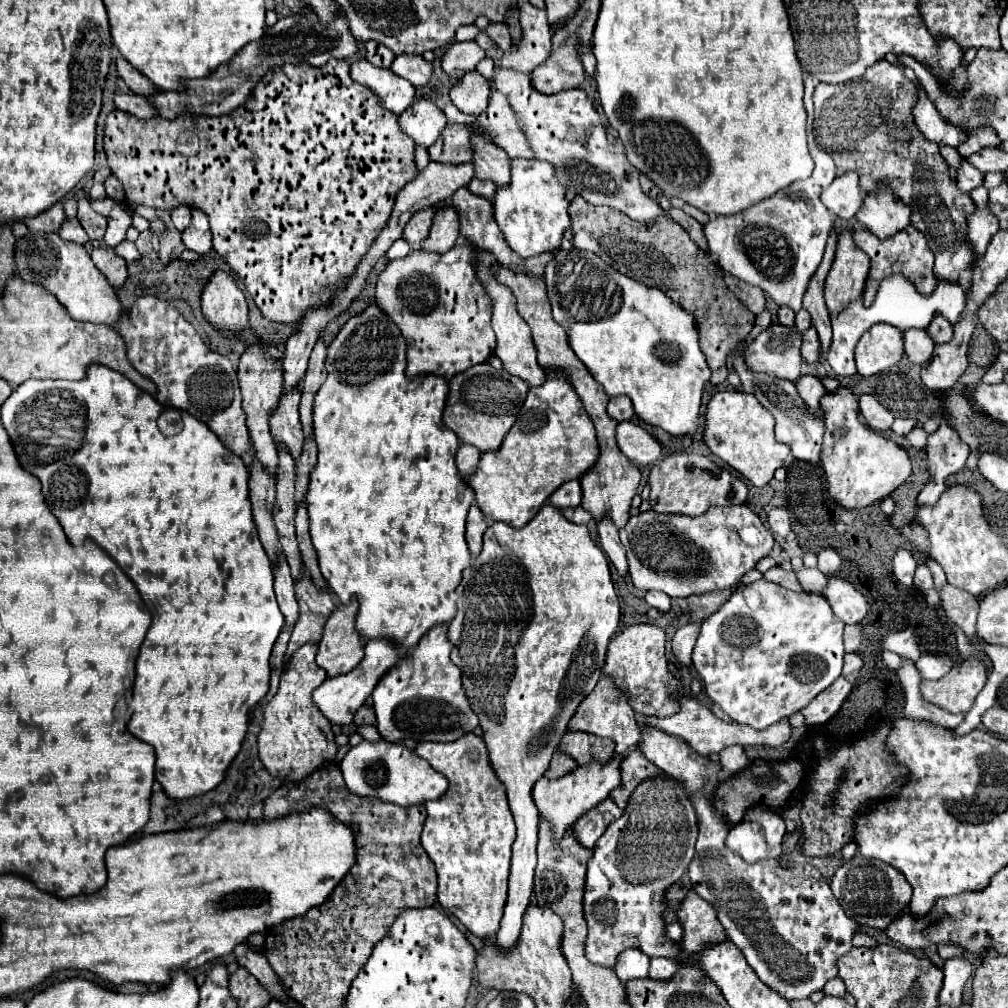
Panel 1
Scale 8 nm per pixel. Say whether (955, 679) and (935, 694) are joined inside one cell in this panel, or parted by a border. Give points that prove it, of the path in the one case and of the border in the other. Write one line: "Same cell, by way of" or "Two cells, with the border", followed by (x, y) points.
Same cell, by way of (943, 688)

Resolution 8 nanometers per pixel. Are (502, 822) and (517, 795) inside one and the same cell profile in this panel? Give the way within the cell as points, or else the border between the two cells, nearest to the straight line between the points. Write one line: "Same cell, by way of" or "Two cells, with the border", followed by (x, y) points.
Two cells, with the border (487, 750), (491, 767), (494, 768), (495, 775), (498, 775), (503, 787), (506, 789), (507, 803), (517, 828), (517, 836), (511, 849), (509, 877)

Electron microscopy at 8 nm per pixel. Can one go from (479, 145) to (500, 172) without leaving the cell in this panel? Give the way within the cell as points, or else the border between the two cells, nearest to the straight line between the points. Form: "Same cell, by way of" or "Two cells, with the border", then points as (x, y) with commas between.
Same cell, by way of (488, 159)

